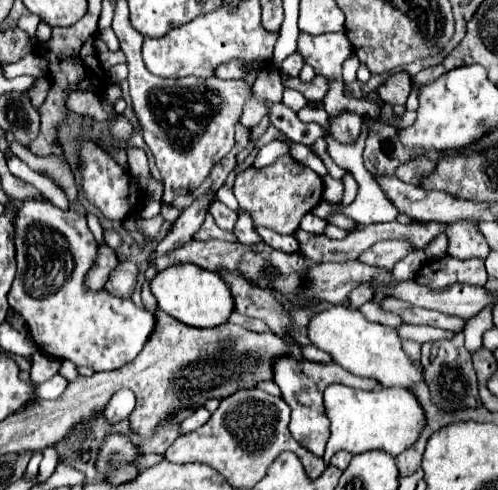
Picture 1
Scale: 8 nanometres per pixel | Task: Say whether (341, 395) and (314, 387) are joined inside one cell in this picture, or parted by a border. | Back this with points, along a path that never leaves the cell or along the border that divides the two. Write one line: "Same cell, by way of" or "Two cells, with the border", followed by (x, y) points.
Two cells, with the border (324, 394), (326, 388), (328, 386), (331, 386), (332, 384), (343, 384), (344, 386), (364, 390), (373, 390), (374, 388), (379, 387)

